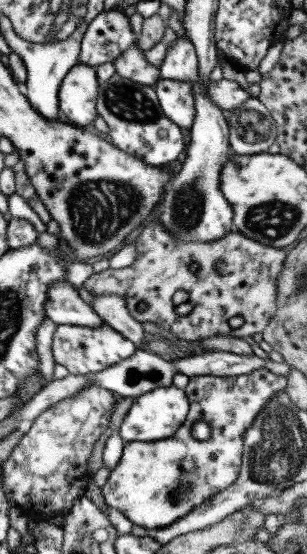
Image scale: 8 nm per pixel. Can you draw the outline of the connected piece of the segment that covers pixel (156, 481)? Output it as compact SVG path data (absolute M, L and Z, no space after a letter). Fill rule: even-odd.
M259 368L249 375L191 377L184 389L190 403L190 412L185 422L169 438L153 442L131 441L124 445L122 458L110 472L107 483L102 488L105 503L115 507L136 526L153 530L165 528L189 514L195 506L210 502L237 480L242 467L243 434L253 425L257 414L267 406L267 402L273 400L275 394L285 390L287 384L286 376L273 374L265 368ZM195 422L207 422L211 426L211 437L206 441L192 437L191 428Z

